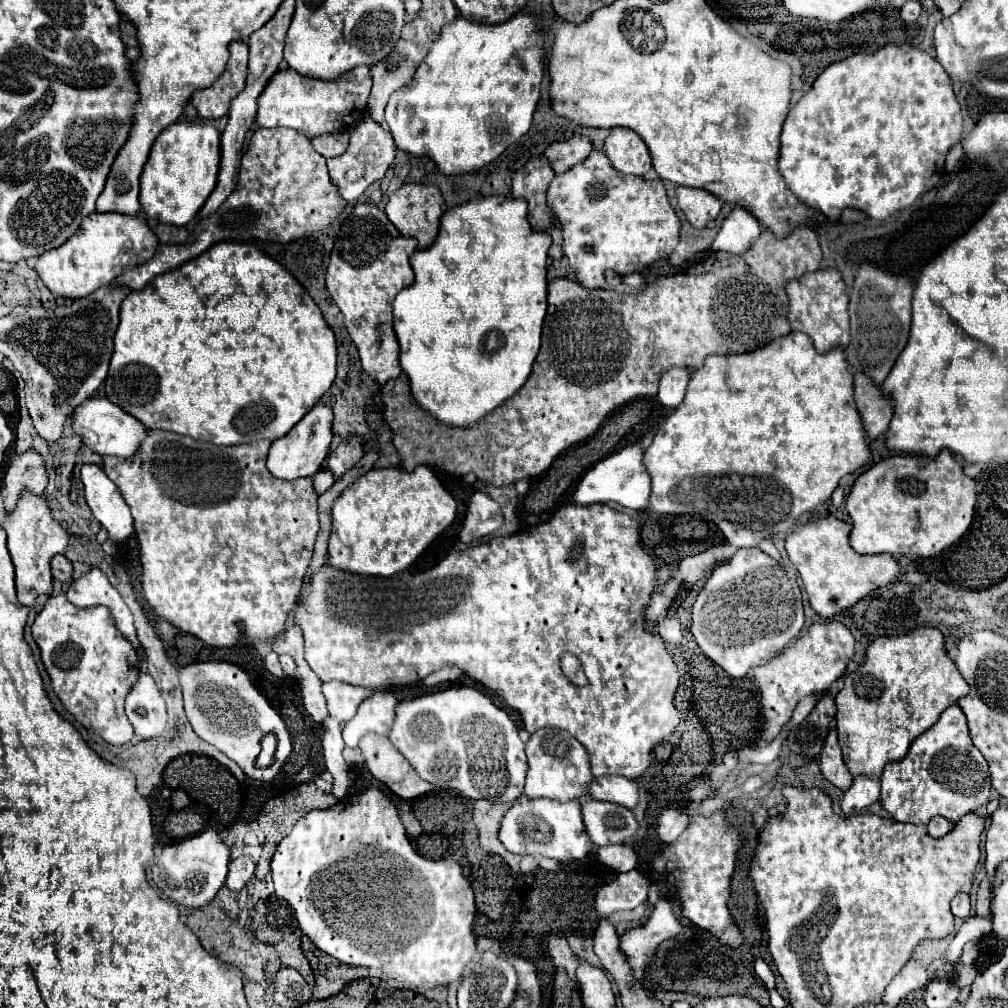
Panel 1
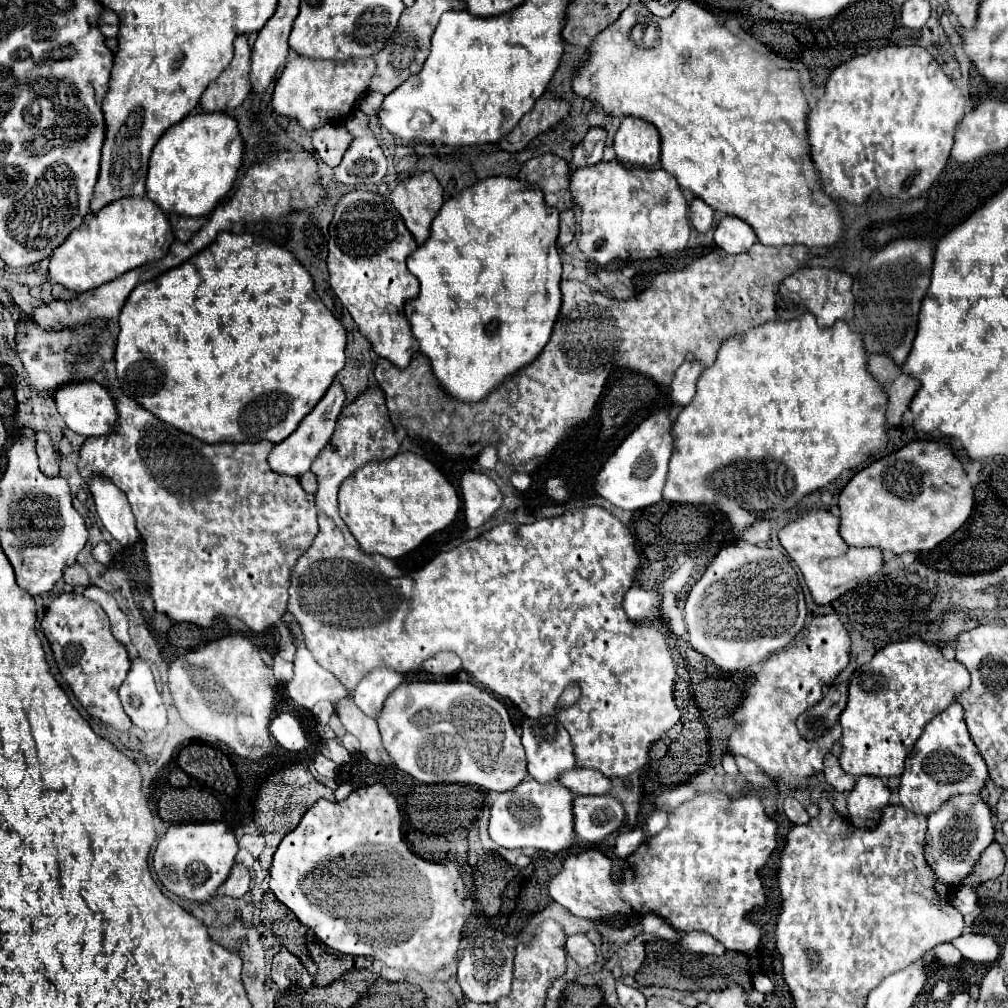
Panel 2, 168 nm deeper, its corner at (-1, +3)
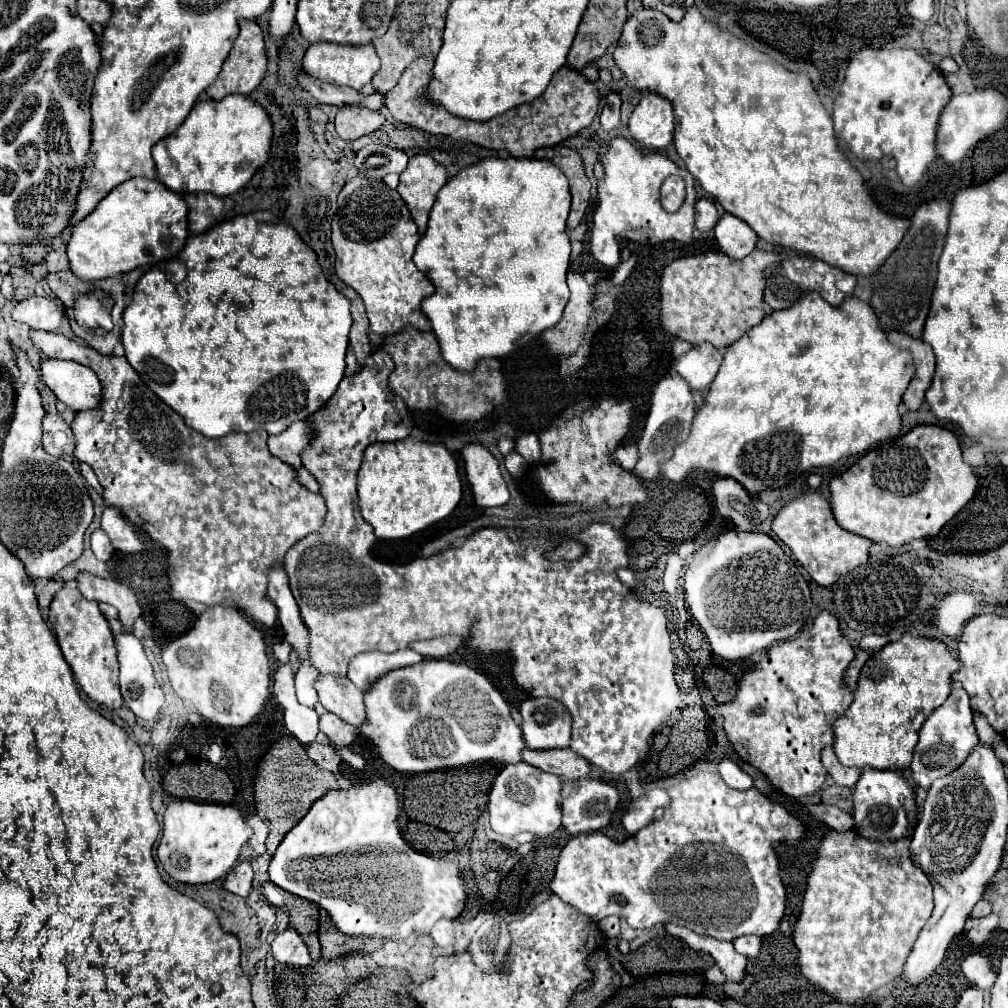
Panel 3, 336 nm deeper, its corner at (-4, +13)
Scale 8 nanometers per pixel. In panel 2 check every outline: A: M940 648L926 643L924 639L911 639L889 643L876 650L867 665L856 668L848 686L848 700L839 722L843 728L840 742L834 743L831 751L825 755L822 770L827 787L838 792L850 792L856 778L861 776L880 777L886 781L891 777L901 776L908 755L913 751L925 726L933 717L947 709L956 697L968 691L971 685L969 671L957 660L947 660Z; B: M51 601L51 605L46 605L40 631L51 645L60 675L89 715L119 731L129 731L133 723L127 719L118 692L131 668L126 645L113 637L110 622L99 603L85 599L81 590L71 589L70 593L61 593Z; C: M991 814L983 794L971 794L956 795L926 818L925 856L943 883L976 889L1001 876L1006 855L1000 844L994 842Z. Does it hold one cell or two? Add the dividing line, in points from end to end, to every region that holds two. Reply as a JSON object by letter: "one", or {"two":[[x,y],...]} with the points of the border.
{"A":{"two":[[840,741],[841,752],[838,757],[838,763],[846,772],[856,777]]},"B":"one","C":{"two":[[993,842],[980,853],[959,885]]}}

